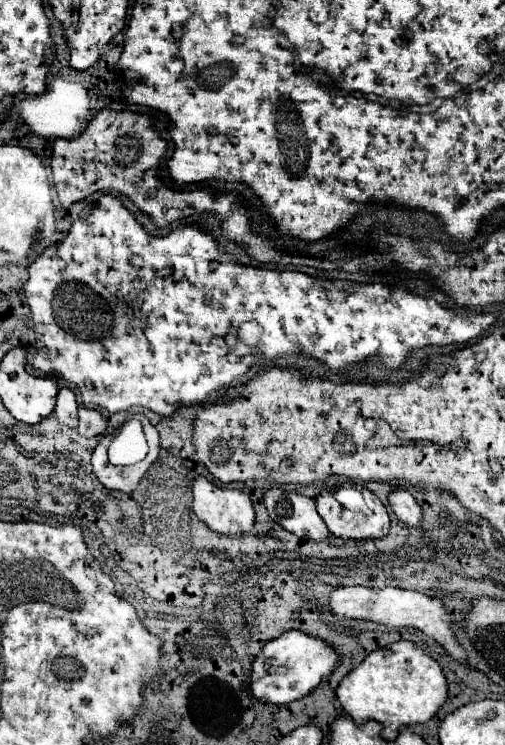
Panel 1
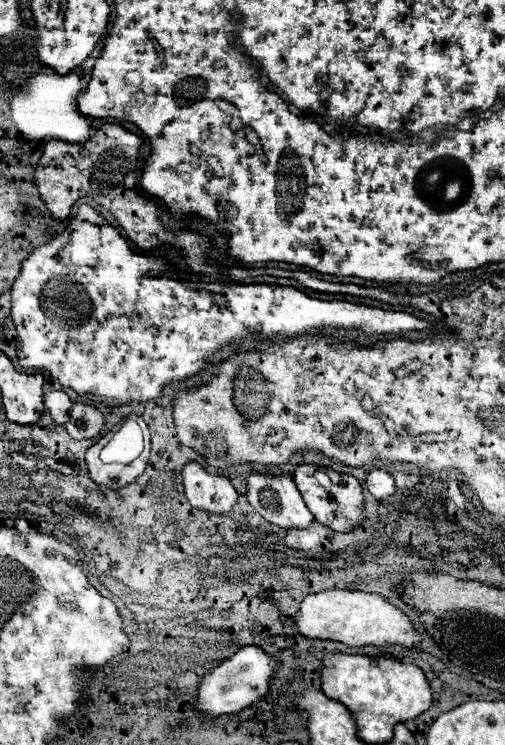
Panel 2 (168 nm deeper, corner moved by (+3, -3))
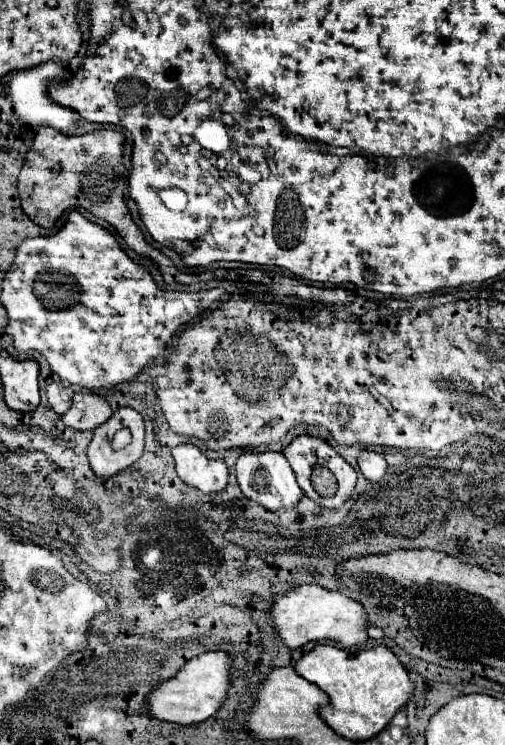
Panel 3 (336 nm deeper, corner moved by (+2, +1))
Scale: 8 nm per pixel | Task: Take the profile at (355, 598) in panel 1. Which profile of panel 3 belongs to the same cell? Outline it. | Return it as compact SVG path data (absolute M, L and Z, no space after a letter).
M302 584L288 594L278 596L272 606L272 618L278 636L288 648L298 648L312 640L334 640L344 648L364 646L370 638L368 628L372 624L368 610L358 600L352 600L344 592L332 592L316 584Z

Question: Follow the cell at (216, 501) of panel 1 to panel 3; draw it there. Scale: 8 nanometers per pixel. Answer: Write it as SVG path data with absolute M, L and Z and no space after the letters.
M182 444L172 450L178 476L204 494L222 492L228 486L228 468L224 460L206 458L196 446Z

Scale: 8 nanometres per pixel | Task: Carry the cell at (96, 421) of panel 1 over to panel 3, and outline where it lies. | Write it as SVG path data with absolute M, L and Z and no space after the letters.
M74 394L70 410L62 416L62 422L74 430L94 430L112 416L108 402L96 394Z

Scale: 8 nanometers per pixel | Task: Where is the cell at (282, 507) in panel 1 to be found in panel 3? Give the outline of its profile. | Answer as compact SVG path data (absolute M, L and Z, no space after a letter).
M260 452L240 456L236 462L236 476L244 496L272 512L278 508L294 508L304 498L304 490L298 486L296 476L282 452Z

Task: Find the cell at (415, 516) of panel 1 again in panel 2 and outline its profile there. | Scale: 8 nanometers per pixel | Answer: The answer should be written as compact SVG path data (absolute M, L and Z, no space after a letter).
M373 468L367 472L367 480L365 480L365 488L377 498L383 500L387 496L391 496L395 492L395 482L393 476L383 470L383 468Z

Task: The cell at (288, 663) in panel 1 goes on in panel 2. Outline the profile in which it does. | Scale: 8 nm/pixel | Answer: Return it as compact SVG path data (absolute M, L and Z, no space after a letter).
M245 646L239 648L231 658L223 660L219 666L215 666L201 682L197 684L197 700L193 702L193 708L199 712L205 712L205 716L215 718L223 714L235 714L259 698L263 698L269 690L269 678L275 672L275 660L269 658L261 648L257 646Z

